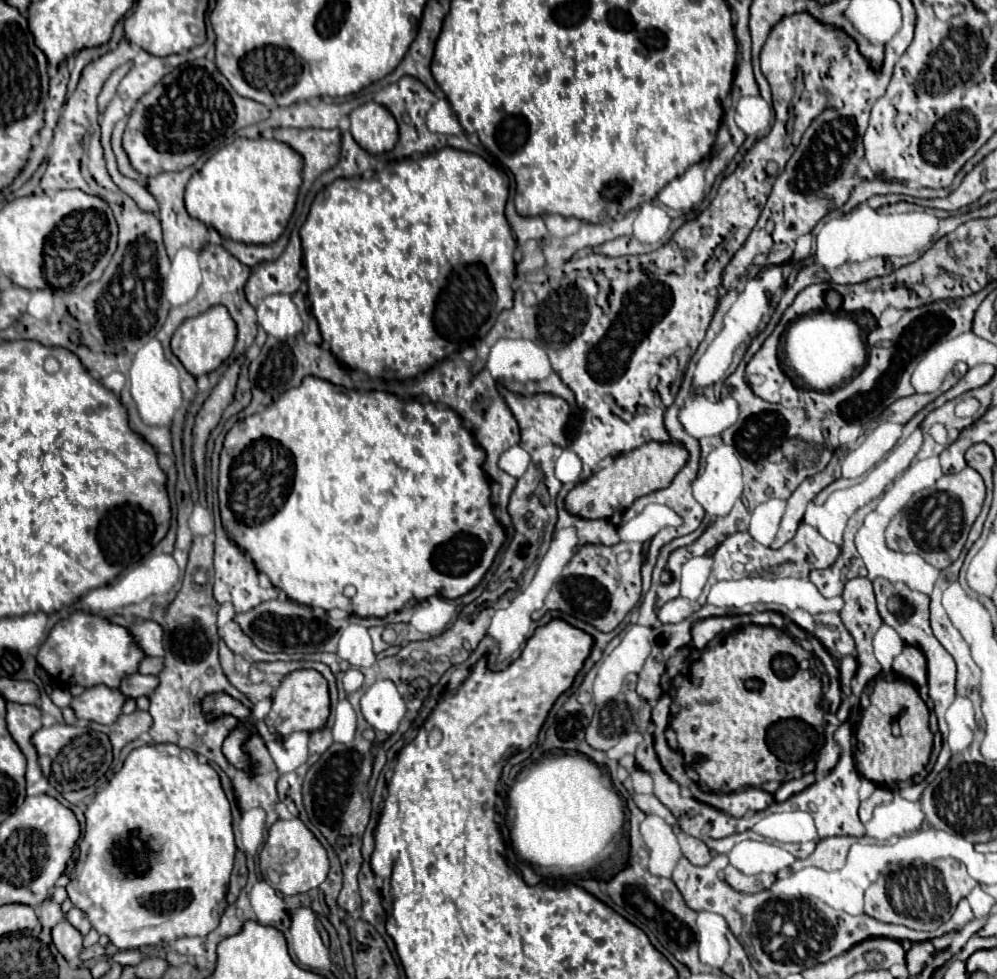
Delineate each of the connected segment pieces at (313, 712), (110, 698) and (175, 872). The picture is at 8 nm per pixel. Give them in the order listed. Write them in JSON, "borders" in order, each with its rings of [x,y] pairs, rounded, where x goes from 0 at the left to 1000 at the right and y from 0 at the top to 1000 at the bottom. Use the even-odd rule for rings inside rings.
{"borders":[[[[298,683],[280,698],[274,710],[274,722],[266,739],[274,749],[288,753],[296,747],[322,745],[328,736],[328,730],[330,730],[330,706],[328,706],[326,692],[316,683]]],[[[95,700],[85,704],[79,712],[71,716],[79,734],[111,741],[121,730],[127,712],[119,704],[109,704],[107,700]]],[[[145,761],[131,767],[121,788],[95,812],[93,822],[85,828],[87,845],[79,859],[75,886],[69,890],[71,902],[67,904],[67,912],[71,922],[89,937],[93,949],[107,955],[121,971],[159,965],[161,961],[174,963],[180,957],[206,957],[218,949],[220,937],[226,931],[226,912],[236,877],[232,824],[222,804],[220,790],[210,779],[200,779],[196,769],[190,773],[190,777],[182,777],[178,761]],[[133,847],[139,849],[139,857],[151,869],[151,888],[145,894],[135,894],[129,886],[115,882],[113,875],[115,861],[127,855]],[[170,912],[174,912],[178,920],[186,920],[186,924],[176,926],[176,920],[163,920]]]]}

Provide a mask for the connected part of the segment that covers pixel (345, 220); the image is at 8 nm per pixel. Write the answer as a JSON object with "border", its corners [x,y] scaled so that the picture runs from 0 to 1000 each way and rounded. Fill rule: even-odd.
{"border":[[[446,150],[438,156],[424,158],[420,162],[402,162],[392,164],[384,175],[384,179],[374,183],[338,183],[318,197],[310,222],[302,232],[302,248],[304,248],[304,267],[308,275],[308,303],[312,307],[314,322],[320,330],[322,344],[330,346],[334,363],[348,375],[360,377],[370,385],[400,385],[410,387],[418,381],[434,375],[438,369],[448,363],[472,354],[482,338],[490,338],[496,330],[496,324],[505,316],[515,314],[515,295],[513,289],[517,285],[517,242],[513,238],[511,226],[507,222],[507,207],[511,199],[511,181],[507,175],[490,169],[484,160],[460,152]]]}

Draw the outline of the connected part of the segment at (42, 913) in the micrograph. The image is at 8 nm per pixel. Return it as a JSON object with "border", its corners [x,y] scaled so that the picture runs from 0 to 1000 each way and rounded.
{"border":[[[47,918],[41,924],[37,924],[35,933],[37,933],[43,949],[53,949],[57,943],[63,941],[63,931],[53,918]]]}

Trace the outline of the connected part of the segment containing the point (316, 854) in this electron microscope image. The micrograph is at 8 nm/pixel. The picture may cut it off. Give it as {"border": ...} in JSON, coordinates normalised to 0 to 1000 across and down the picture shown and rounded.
{"border":[[[300,835],[280,837],[270,847],[270,855],[264,863],[264,879],[262,879],[264,892],[266,892],[266,886],[276,888],[280,892],[282,900],[278,902],[278,908],[284,914],[298,914],[320,906],[328,898],[330,875],[326,865],[318,859],[318,855],[306,845],[306,841]]]}

